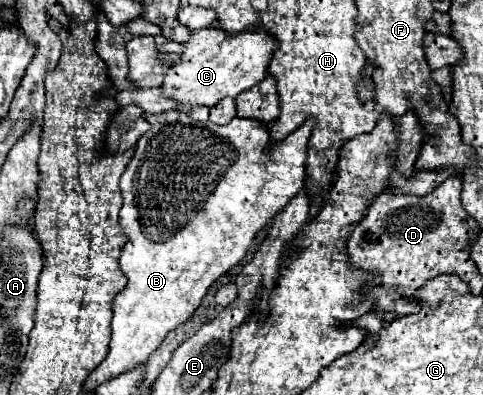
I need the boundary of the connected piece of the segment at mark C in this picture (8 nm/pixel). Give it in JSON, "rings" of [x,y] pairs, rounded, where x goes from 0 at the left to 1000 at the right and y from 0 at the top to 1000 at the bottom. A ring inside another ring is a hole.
{"rings":[[[437,61],[433,71],[404,76],[395,101],[383,111],[383,137],[371,162],[350,172],[337,203],[337,233],[346,248],[366,253],[366,273],[437,273],[466,243],[491,243],[520,218],[536,213],[553,192],[557,152],[573,127],[573,101],[549,81],[549,71],[511,71],[507,81],[470,86],[458,66]],[[549,137],[549,152],[540,147]]]}

